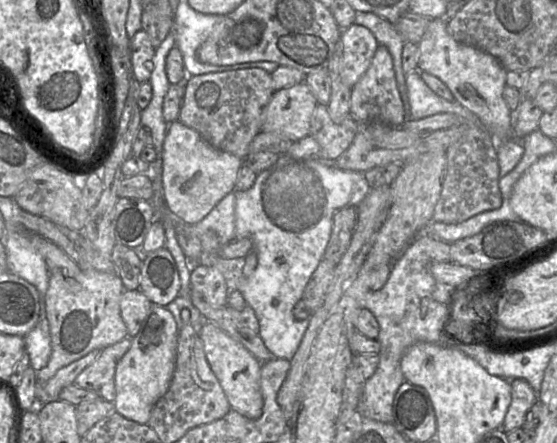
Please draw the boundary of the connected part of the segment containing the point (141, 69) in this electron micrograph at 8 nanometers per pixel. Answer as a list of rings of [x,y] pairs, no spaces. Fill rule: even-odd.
[[[139,30],[130,42],[132,76],[140,83],[149,82],[154,68],[155,48],[144,30]]]

